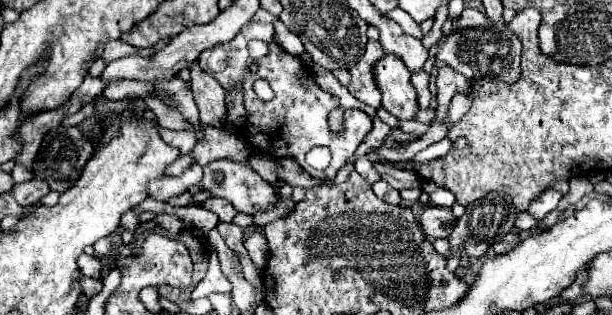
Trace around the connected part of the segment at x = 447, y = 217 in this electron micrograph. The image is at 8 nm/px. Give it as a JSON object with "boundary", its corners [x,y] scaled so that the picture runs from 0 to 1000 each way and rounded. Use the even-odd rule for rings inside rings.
{"boundary":[[[696,657],[693,676],[686,683],[686,721],[699,759],[732,752],[742,714],[745,714],[745,695],[739,670],[725,657]]]}

